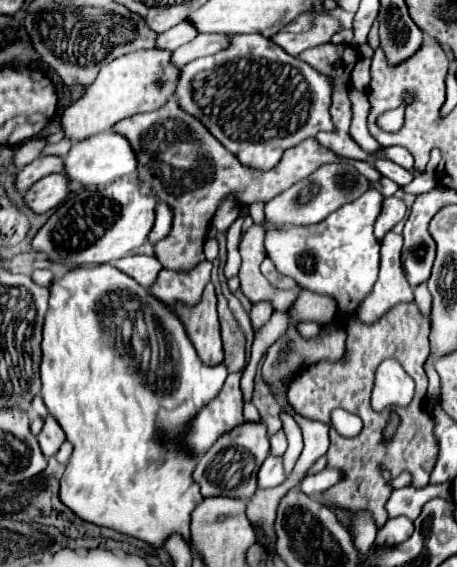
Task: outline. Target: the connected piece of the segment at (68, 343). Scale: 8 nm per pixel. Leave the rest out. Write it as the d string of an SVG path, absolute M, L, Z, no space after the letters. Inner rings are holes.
M108 263L96 267L78 267L52 281L50 307L44 319L40 377L40 395L46 407L64 429L66 439L74 445L68 467L60 479L62 503L70 507L78 517L94 525L116 529L120 533L148 541L150 545L162 545L164 539L172 533L182 533L186 539L190 539L190 513L202 501L202 495L198 483L192 479L194 459L188 455L180 455L172 439L176 439L176 431L184 431L188 419L192 419L192 415L196 415L200 407L204 407L218 395L228 377L228 369L224 367L224 363L216 367L204 365L184 325L174 317L174 313L152 299L152 295L148 295L148 289ZM116 291L128 291L136 295L144 313L148 313L150 317L148 321L152 323L154 319L160 327L158 373L154 375L154 385L146 375L138 371L132 353L128 349L118 349L116 339L112 339L102 323L102 297ZM156 429L166 433L166 447L160 447L152 441Z

